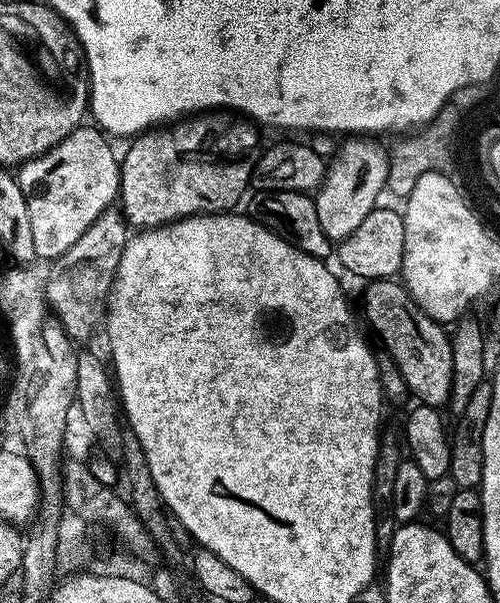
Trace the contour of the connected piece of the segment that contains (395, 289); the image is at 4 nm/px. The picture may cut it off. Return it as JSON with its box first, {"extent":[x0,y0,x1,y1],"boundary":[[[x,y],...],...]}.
{"extent":[367,279,454,409],"boundary":[[[398,279],[373,280],[367,288],[367,316],[371,319],[379,336],[387,346],[386,351],[395,360],[400,374],[407,383],[407,391],[412,397],[416,396],[419,404],[428,404],[430,408],[442,409],[451,399],[451,383],[454,381],[453,350],[449,332],[443,328],[440,321],[435,320],[429,313],[423,311],[410,296],[407,289]]]}

